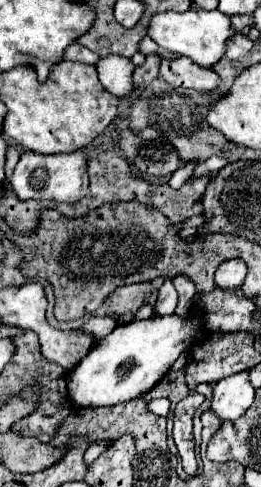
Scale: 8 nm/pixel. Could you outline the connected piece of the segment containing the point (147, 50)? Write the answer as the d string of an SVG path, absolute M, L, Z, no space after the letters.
M145 36L140 44L139 44L139 51L143 53L144 55L159 55L162 57L175 59L178 57L178 54L174 54L171 52L168 52L167 50L160 47L154 40L152 40L149 36Z

